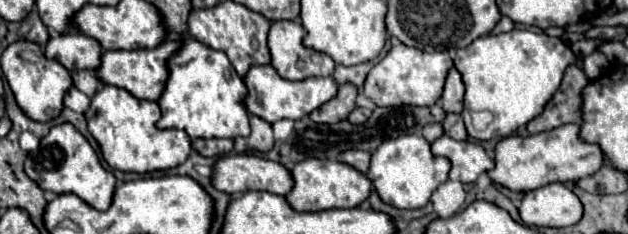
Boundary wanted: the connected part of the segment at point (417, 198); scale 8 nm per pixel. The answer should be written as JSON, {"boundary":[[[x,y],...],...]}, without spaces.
{"boundary":[[[401,135],[377,147],[377,151],[371,155],[367,177],[371,179],[375,191],[381,195],[383,203],[389,203],[397,209],[419,209],[425,207],[431,193],[447,181],[449,169],[451,163],[445,157],[435,157],[423,135]]]}

